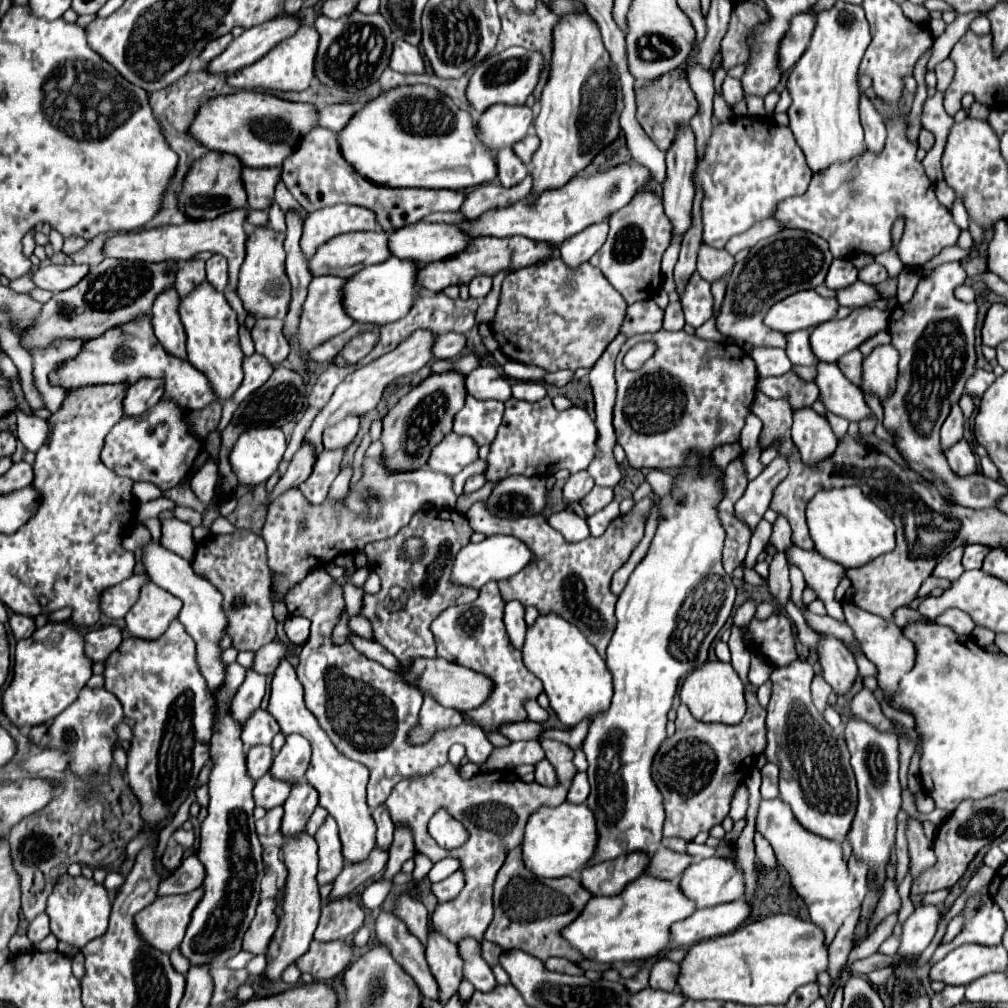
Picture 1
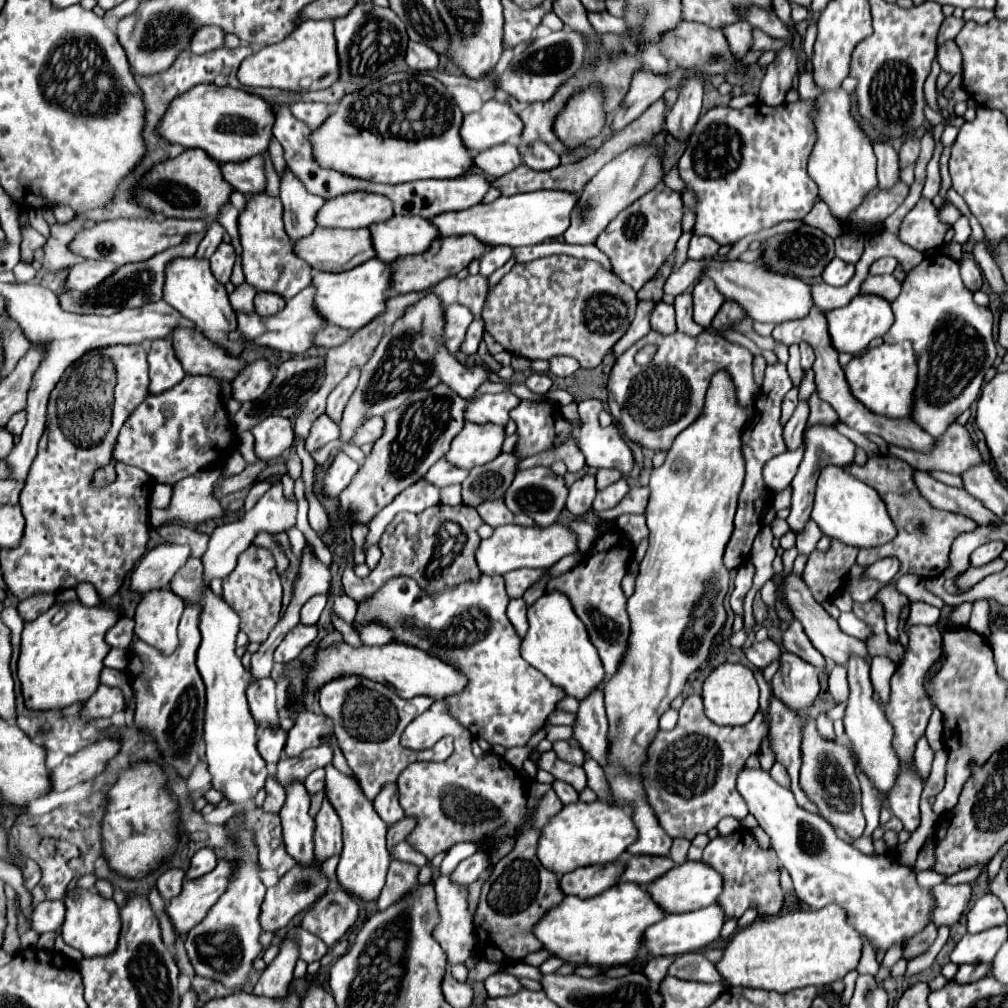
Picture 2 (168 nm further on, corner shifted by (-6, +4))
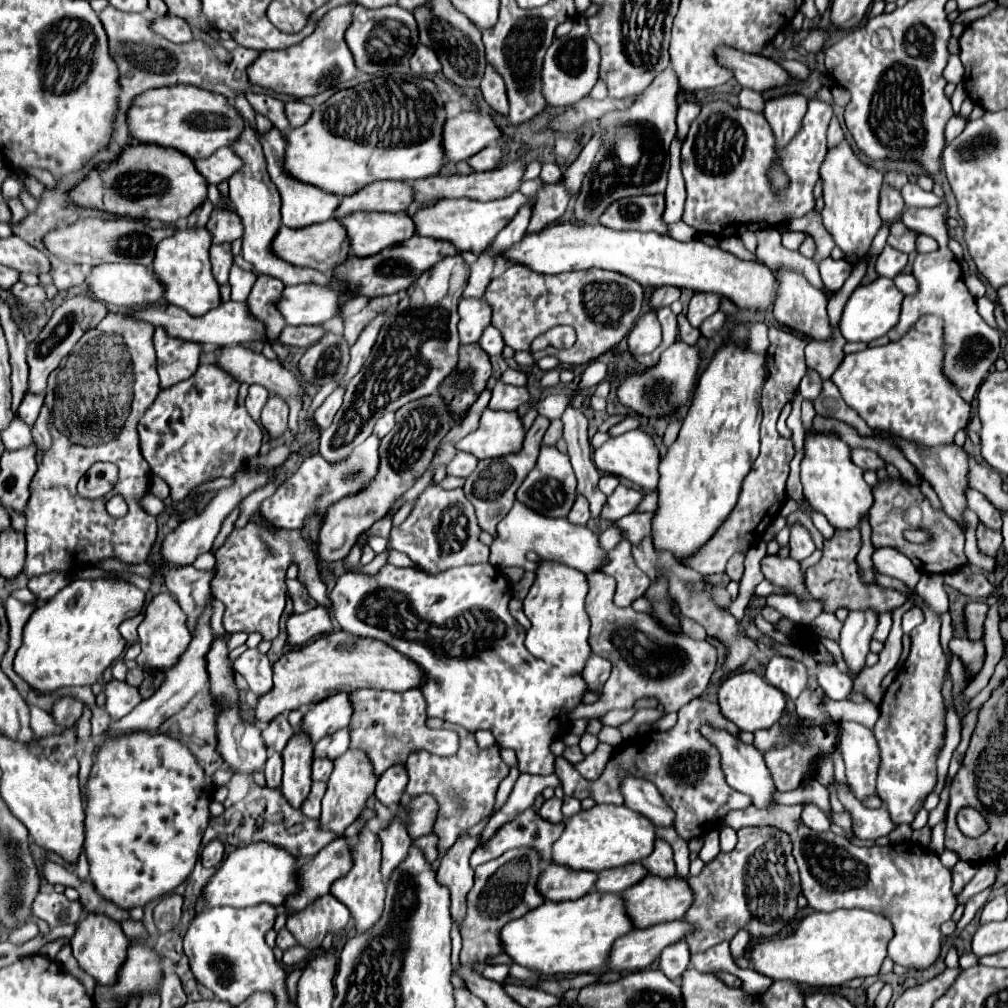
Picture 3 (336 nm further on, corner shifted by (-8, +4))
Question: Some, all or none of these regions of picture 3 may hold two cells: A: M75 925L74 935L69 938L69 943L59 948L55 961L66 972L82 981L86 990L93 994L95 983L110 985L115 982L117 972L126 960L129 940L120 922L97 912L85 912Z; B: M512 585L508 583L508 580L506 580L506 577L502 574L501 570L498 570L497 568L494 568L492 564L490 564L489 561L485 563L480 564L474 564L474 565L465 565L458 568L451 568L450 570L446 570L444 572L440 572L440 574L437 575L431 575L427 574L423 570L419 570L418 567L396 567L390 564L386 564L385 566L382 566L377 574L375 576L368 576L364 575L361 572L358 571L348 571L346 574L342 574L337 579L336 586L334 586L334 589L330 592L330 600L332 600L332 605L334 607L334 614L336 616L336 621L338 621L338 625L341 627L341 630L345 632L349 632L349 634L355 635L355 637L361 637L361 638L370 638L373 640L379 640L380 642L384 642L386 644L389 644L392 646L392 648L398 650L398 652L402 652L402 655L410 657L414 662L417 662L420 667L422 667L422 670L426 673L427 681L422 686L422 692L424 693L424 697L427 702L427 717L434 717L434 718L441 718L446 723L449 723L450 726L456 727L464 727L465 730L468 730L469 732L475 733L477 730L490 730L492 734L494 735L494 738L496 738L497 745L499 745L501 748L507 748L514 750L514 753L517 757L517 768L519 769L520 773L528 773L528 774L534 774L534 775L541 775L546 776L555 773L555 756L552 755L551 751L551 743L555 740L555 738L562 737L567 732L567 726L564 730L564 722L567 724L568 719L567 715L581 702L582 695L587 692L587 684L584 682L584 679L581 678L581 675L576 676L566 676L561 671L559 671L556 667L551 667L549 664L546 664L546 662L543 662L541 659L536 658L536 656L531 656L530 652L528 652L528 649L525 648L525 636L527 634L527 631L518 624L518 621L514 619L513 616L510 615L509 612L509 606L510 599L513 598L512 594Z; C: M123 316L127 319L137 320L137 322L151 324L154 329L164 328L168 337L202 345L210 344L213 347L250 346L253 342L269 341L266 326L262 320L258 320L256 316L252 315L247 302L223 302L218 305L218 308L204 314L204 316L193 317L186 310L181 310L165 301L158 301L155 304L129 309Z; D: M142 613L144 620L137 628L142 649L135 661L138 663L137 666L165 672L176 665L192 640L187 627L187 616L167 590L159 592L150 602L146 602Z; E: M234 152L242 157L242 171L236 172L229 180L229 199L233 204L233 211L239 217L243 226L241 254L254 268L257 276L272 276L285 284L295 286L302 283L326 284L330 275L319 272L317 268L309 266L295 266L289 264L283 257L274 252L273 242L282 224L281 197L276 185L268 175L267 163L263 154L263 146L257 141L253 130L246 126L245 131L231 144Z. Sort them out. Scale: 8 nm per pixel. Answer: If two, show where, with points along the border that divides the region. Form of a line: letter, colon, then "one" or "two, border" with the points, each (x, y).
A: two, border (69, 943), (73, 957), (95, 982)
B: one
C: one
D: one
E: one

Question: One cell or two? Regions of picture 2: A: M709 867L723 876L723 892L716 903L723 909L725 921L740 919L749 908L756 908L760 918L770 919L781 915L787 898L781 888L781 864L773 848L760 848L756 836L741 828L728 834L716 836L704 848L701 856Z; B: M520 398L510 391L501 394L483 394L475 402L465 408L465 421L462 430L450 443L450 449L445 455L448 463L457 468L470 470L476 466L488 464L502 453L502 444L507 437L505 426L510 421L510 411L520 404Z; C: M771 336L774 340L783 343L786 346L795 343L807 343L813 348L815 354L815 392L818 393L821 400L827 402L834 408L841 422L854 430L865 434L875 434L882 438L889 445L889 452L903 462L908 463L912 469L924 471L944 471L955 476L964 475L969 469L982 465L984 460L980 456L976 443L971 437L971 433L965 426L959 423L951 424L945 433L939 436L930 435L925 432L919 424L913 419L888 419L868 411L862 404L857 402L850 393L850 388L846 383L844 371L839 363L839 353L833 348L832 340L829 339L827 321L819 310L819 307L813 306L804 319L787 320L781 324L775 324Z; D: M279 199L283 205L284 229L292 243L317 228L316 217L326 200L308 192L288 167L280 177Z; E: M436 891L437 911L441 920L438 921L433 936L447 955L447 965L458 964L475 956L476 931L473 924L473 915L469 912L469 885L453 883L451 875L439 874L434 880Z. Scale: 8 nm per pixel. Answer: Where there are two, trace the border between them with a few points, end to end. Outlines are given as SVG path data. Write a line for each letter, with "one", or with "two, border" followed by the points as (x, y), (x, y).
A: one
B: two, border (465, 421), (499, 423), (504, 427)
C: two, border (937, 436), (934, 447), (927, 454), (897, 445), (889, 445)
D: one
E: one

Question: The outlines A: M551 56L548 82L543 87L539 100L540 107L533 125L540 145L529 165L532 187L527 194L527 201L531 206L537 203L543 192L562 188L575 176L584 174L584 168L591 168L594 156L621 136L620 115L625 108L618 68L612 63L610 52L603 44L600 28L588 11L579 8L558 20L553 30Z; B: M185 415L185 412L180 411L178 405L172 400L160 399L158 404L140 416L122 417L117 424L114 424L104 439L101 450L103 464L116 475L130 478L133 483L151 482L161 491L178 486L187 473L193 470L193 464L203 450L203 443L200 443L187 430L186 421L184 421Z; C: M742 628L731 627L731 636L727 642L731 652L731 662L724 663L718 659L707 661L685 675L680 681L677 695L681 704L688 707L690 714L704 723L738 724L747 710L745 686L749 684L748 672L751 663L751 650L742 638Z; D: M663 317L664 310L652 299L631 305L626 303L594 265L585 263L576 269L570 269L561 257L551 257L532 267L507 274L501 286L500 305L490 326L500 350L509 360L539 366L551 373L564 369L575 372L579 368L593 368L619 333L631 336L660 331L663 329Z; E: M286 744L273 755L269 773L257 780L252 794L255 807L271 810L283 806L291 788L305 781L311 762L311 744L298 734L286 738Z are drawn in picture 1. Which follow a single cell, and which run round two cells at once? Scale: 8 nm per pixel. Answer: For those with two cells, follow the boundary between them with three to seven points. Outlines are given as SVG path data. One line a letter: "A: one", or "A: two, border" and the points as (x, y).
A: one
B: one
C: two, border (731, 663), (739, 679), (745, 685)
D: two, border (629, 305), (620, 322), (619, 332)
E: two, border (268, 773), (277, 779), (286, 780), (292, 786)

